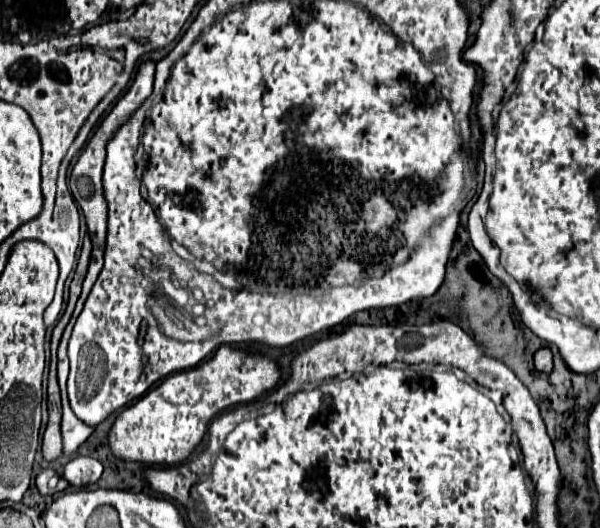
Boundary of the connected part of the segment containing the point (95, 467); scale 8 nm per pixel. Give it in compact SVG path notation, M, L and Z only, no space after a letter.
M73 456L63 470L63 478L73 486L87 486L101 478L103 464L95 456Z

